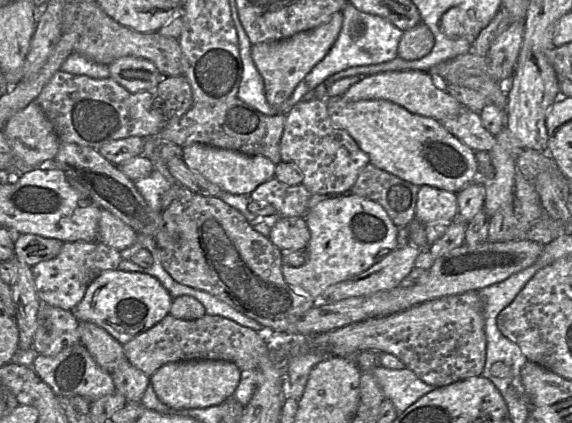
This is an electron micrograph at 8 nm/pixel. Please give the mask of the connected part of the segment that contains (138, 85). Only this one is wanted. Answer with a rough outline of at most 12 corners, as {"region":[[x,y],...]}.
{"region":[[121,57],[110,78],[130,93],[154,93],[163,77],[148,60]]}

